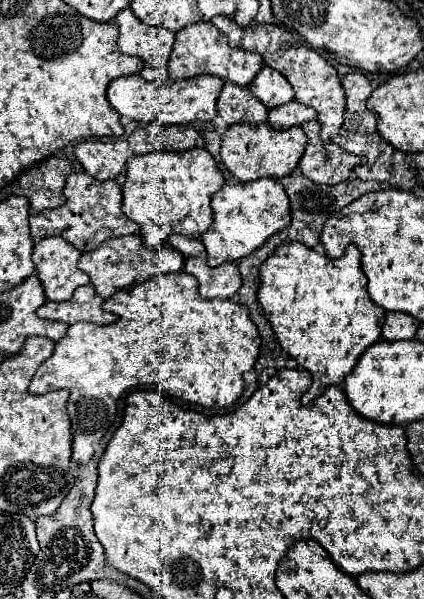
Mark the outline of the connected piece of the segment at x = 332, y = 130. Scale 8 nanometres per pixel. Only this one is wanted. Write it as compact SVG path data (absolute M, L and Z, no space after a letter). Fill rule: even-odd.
M215 17L211 23L227 35L233 47L259 53L267 67L285 75L291 87L295 89L295 101L307 107L313 107L319 113L323 140L339 141L343 125L343 111L345 111L345 93L343 93L339 75L333 65L329 65L315 49L301 45L301 41L295 41L293 35L281 26L253 21L249 27L239 27L233 19L227 19L227 17Z

